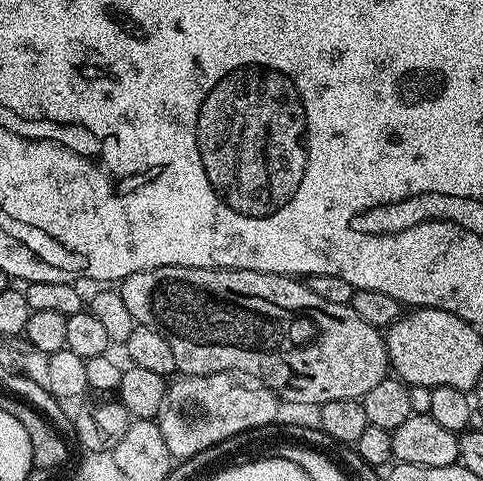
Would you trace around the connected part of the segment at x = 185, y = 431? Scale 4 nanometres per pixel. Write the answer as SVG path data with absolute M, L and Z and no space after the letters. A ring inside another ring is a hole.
M218 371L212 375L183 375L167 388L157 422L172 456L182 461L242 431L252 431L280 417L278 394L247 371Z

